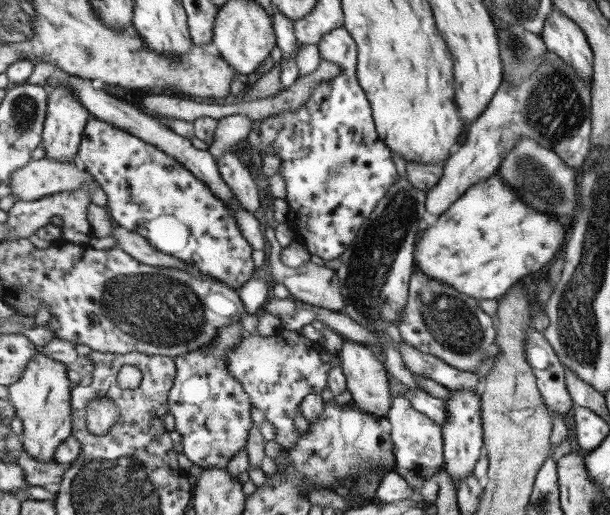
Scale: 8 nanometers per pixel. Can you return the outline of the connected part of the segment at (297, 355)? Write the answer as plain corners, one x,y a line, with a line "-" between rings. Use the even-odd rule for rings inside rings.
293,328
281,329
278,334
267,337
251,334
244,338
241,346
230,350
228,368
244,385
254,407
263,411
266,419
274,425
277,432
275,441
284,450
295,447
301,439
301,433
295,427
295,417
301,403
312,393
322,394
328,388
332,367
342,366
342,357
337,354
330,361
323,361
321,350
323,348
317,342

